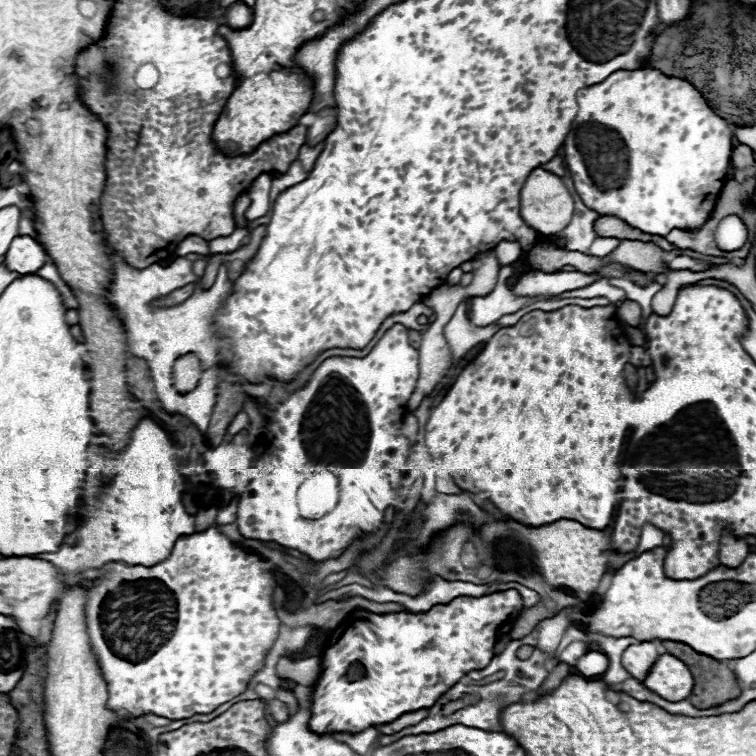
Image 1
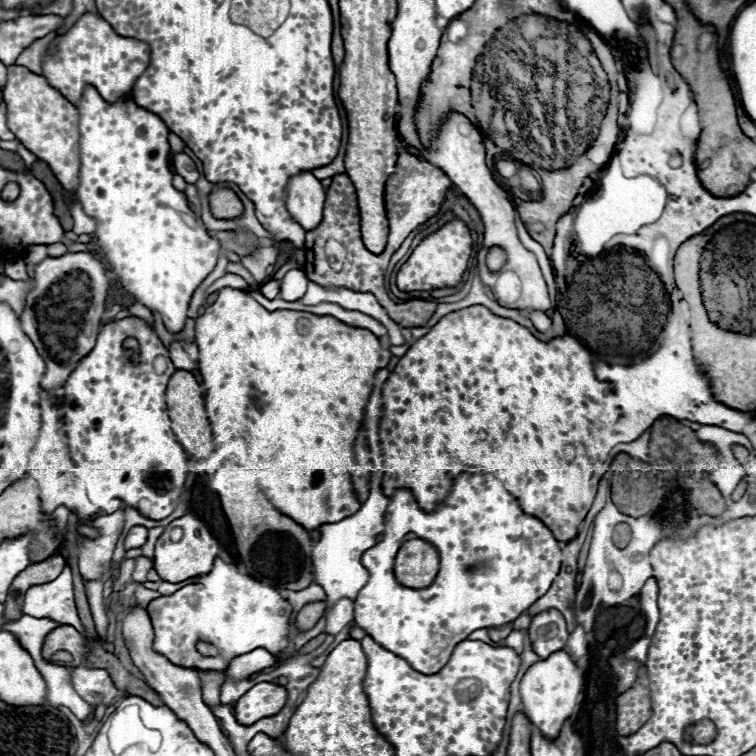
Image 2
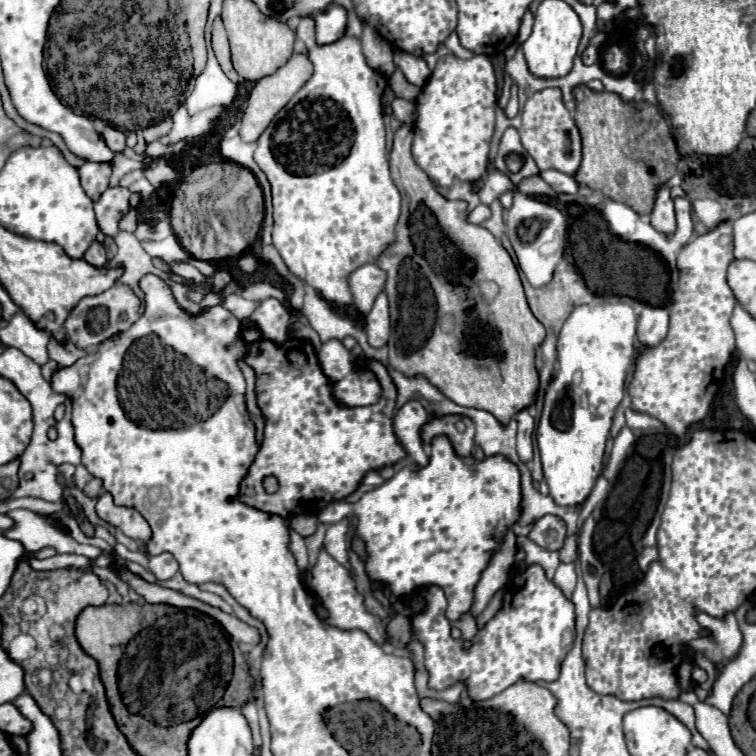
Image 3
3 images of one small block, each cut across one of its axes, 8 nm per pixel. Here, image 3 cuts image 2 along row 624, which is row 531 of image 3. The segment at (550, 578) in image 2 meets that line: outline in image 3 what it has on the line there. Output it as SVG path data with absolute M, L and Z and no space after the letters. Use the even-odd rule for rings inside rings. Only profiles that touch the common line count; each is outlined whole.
M436 436L432 440L428 466L400 468L390 480L374 488L372 492L366 492L356 504L348 504L344 500L330 502L326 508L322 508L318 520L324 522L324 518L332 518L334 512L358 516L356 532L366 542L366 572L372 580L388 584L394 596L406 596L430 584L440 586L448 600L446 616L450 620L458 620L460 614L470 610L474 586L482 570L488 566L492 550L498 546L500 536L520 516L520 474L518 468L502 456L492 456L480 464L468 466L460 456L456 456L446 436Z

